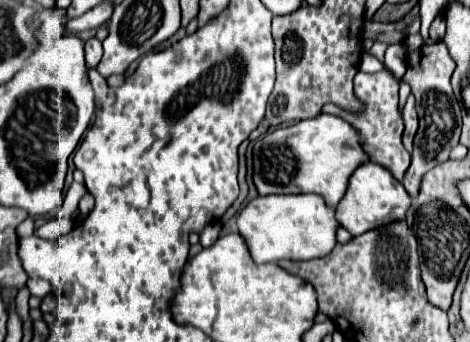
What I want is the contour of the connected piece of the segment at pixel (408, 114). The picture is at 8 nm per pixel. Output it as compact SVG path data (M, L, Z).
M409 95L405 109L403 109L403 121L405 121L405 133L403 133L403 143L407 147L407 151L413 151L413 137L417 133L419 127L419 117L415 111L415 97Z

